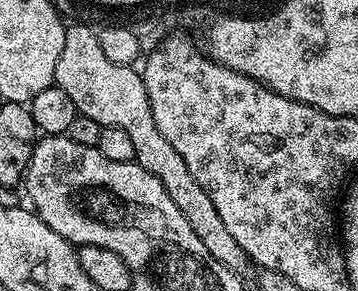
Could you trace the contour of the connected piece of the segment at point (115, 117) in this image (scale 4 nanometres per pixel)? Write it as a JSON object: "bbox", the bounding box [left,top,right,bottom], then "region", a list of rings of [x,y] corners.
{"bbox":[54,22,252,274],"region":[[[78,22],[66,24],[64,50],[60,50],[60,62],[56,62],[56,74],[54,75],[56,87],[64,90],[64,94],[68,94],[68,98],[72,98],[79,116],[92,118],[92,122],[101,124],[104,128],[116,126],[116,130],[126,131],[136,150],[134,160],[144,170],[148,170],[148,174],[160,178],[164,190],[168,190],[168,198],[172,198],[172,202],[176,202],[176,210],[180,210],[180,214],[184,214],[184,218],[188,218],[188,226],[192,226],[196,238],[200,238],[200,242],[204,242],[208,254],[212,254],[212,258],[216,258],[216,262],[228,266],[228,270],[239,274],[245,273],[245,268],[251,267],[252,264],[250,257],[246,255],[240,242],[236,242],[236,238],[232,238],[228,226],[224,226],[220,214],[216,214],[216,206],[212,206],[212,198],[208,198],[204,186],[200,186],[196,182],[196,178],[192,178],[192,170],[188,170],[184,158],[180,158],[180,154],[176,154],[172,142],[168,142],[168,138],[164,138],[164,134],[160,134],[160,130],[156,126],[156,118],[152,118],[152,106],[148,102],[148,94],[144,90],[141,71],[129,64],[112,62],[105,56],[104,49],[100,47],[97,31],[93,27],[90,29],[86,24],[74,23]]]}

